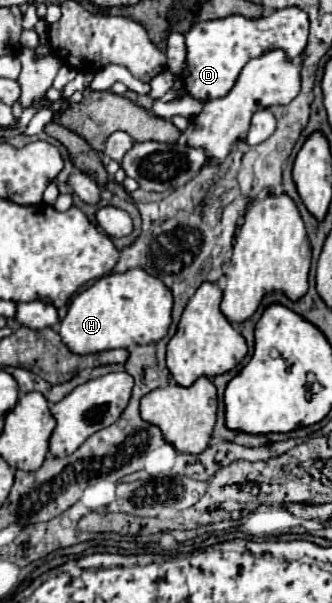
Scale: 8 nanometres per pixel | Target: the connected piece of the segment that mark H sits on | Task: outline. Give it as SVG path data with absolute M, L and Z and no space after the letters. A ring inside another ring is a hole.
M136 267L126 273L110 273L72 299L60 323L60 337L64 345L78 355L156 343L168 333L172 305L172 291L144 269Z

